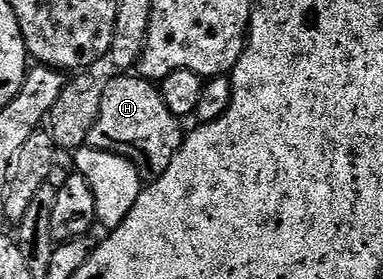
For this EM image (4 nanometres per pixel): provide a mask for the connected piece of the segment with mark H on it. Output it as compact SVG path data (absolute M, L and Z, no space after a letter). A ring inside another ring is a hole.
M117 74L114 80L104 81L103 106L95 126L91 126L88 145L121 155L156 178L168 170L171 158L181 149L181 124L178 116L167 108L167 102L163 102L161 89L154 81L141 74Z

